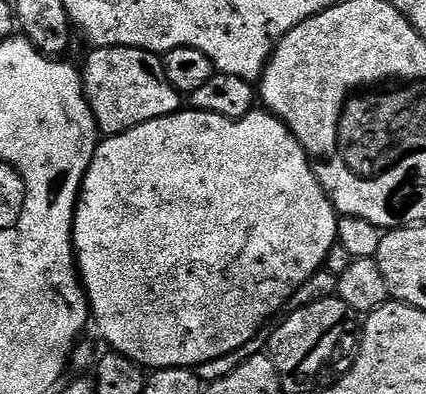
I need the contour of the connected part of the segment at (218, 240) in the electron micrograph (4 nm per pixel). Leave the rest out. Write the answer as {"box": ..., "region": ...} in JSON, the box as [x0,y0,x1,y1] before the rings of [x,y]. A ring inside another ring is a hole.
{"box":[71,110,339,370],"region":[[[180,110],[171,116],[162,116],[156,120],[150,120],[141,126],[131,128],[127,132],[122,132],[116,136],[100,139],[91,159],[91,164],[87,167],[86,174],[83,175],[83,185],[79,187],[79,201],[75,204],[75,225],[71,231],[71,238],[75,241],[75,262],[83,282],[83,291],[87,293],[87,302],[90,315],[93,317],[93,324],[99,327],[100,334],[111,343],[108,345],[114,351],[122,353],[123,356],[128,356],[130,360],[135,360],[138,364],[142,364],[144,369],[147,370],[158,370],[160,368],[190,368],[195,370],[199,364],[207,363],[210,360],[219,360],[223,357],[230,357],[232,355],[231,352],[245,347],[258,334],[263,320],[269,319],[283,303],[288,303],[298,288],[326,265],[327,251],[339,239],[339,235],[337,234],[338,225],[339,216],[336,213],[335,207],[332,206],[330,198],[323,192],[323,188],[315,176],[315,171],[312,170],[311,160],[307,157],[306,150],[297,142],[295,135],[271,112],[252,110],[241,118],[230,120],[229,118],[221,118],[221,114]]]}

